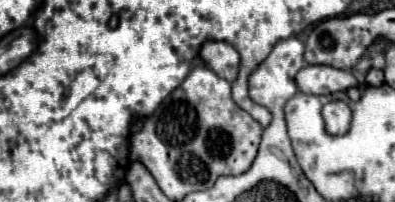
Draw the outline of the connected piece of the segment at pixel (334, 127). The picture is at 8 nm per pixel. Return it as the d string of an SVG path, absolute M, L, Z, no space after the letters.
M331 101L323 107L323 119L331 135L345 135L351 127L351 109L343 101Z

